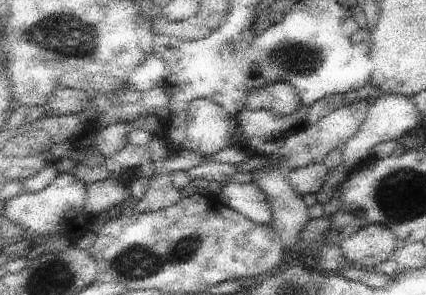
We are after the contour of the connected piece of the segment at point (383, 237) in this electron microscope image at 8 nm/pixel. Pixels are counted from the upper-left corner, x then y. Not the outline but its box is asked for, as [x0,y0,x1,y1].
[340,223,399,269]

